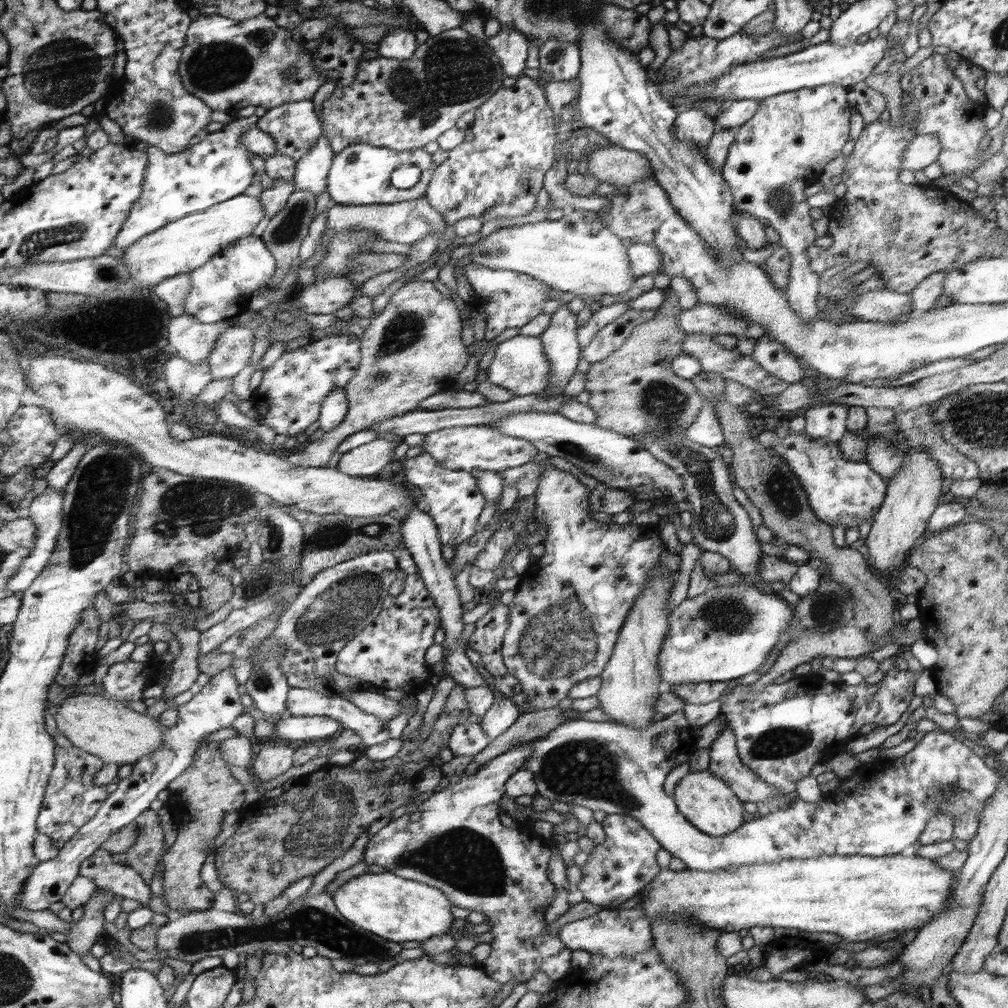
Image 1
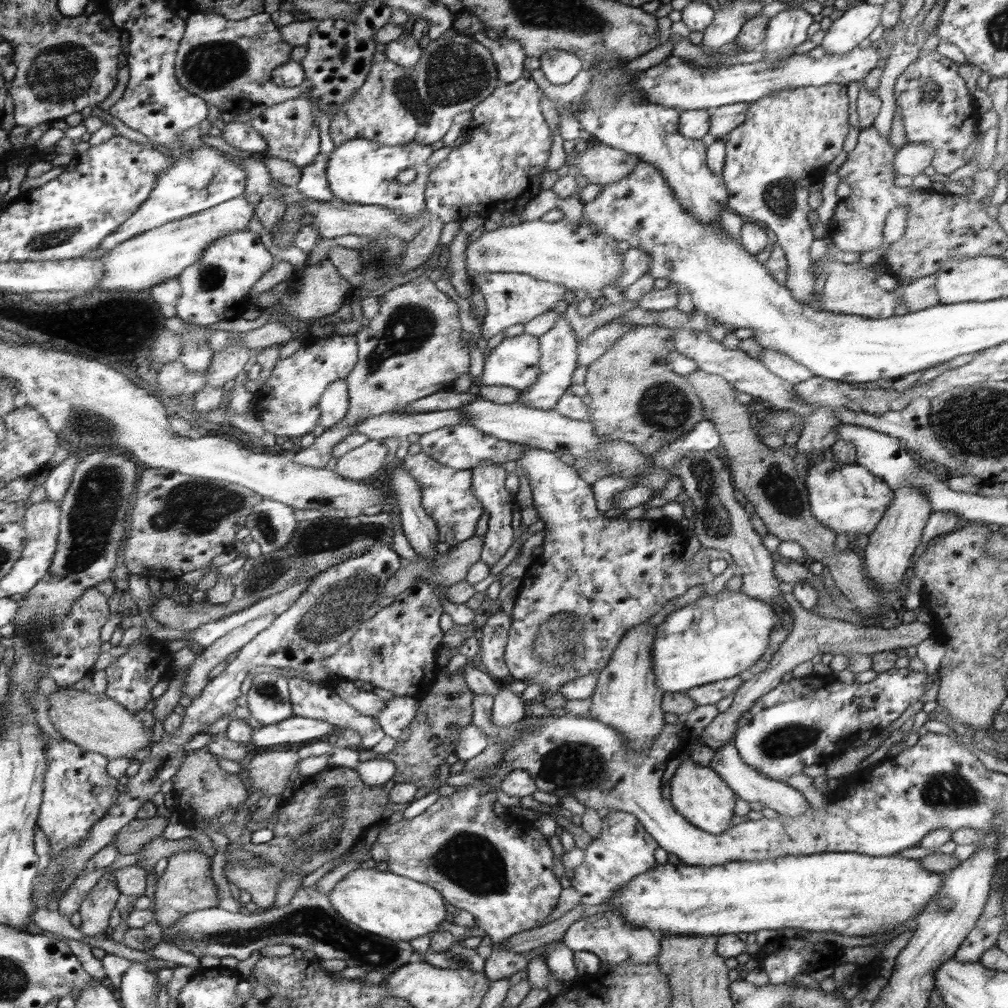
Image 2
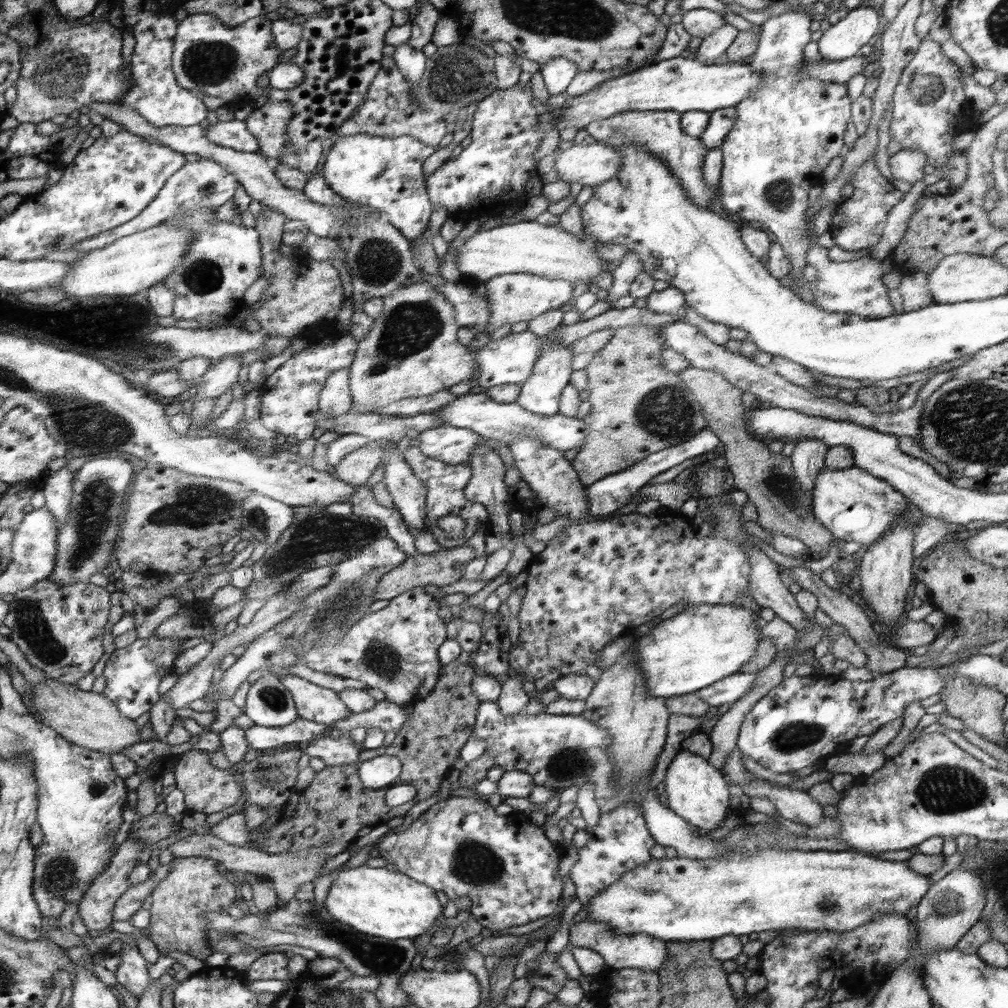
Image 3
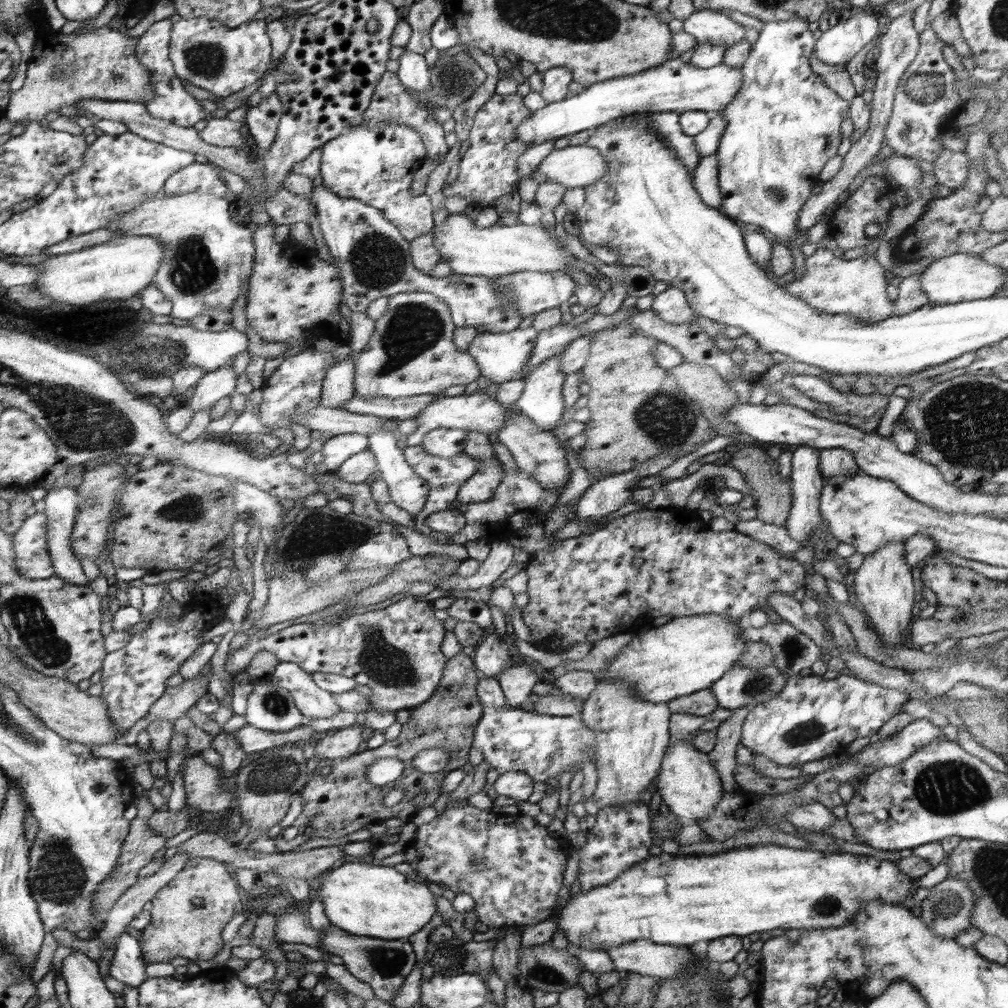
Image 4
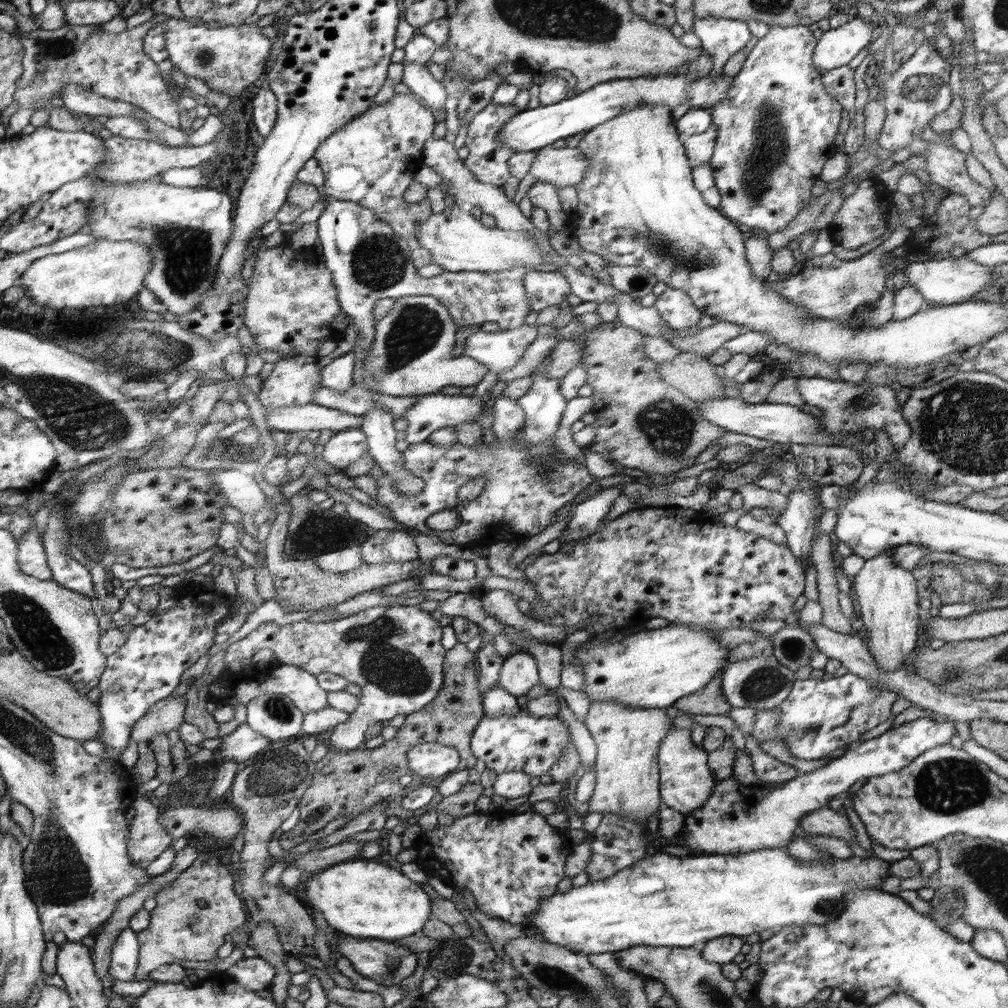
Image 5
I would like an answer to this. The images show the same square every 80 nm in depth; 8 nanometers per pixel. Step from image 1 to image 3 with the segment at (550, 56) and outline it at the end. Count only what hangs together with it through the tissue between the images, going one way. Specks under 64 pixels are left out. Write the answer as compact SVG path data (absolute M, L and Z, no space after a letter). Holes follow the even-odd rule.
M564 57L549 60L540 68L546 88L551 95L563 94L576 76L578 65Z

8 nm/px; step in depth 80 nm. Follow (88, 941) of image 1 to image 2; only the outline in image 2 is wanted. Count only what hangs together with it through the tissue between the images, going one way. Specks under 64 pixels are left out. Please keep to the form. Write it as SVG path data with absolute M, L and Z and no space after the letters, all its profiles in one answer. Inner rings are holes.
M105 873L97 880L89 895L80 905L80 932L86 936L103 936L109 931L110 913L117 905L121 892L113 879L113 873Z

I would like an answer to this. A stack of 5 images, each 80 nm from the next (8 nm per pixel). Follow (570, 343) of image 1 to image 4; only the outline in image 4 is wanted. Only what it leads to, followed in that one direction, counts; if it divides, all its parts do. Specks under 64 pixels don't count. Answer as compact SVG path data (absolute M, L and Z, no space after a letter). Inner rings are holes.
M554 355L547 358L523 379L524 390L522 396L515 402L515 406L541 429L551 430L565 412L562 387L566 377L567 374L561 369L561 356Z

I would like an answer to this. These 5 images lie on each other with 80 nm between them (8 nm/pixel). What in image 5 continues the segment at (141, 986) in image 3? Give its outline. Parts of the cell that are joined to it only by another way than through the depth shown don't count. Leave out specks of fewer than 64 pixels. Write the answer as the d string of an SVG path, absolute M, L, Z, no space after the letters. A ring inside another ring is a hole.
M130 927L120 931L112 947L108 975L114 980L134 981L138 968L139 942Z

